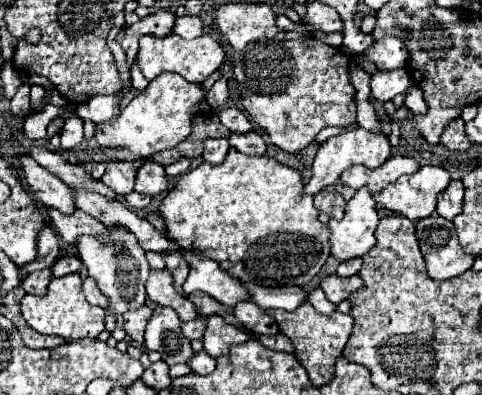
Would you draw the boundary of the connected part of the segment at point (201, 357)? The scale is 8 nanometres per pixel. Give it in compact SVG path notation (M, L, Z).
M200 351L193 357L193 363L189 363L191 365L191 369L193 369L193 373L197 373L197 375L207 375L207 373L211 373L216 367L216 360L209 356L205 351Z

